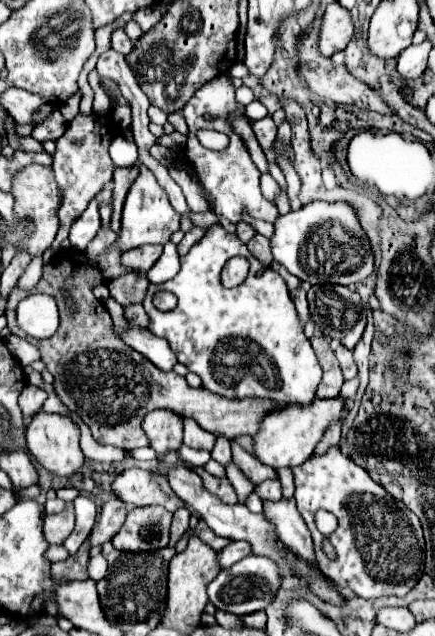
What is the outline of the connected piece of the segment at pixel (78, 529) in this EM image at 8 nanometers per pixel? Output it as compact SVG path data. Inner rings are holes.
M79 495L73 503L75 503L75 529L63 543L70 555L76 554L81 543L89 537L97 515L97 505L93 499Z

